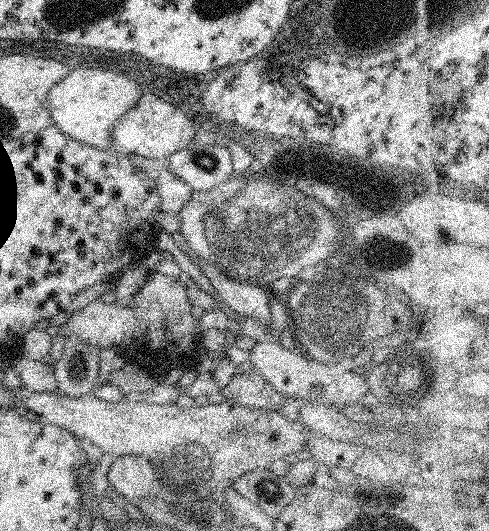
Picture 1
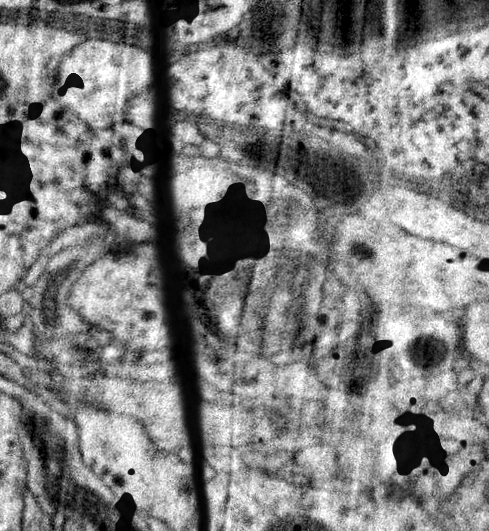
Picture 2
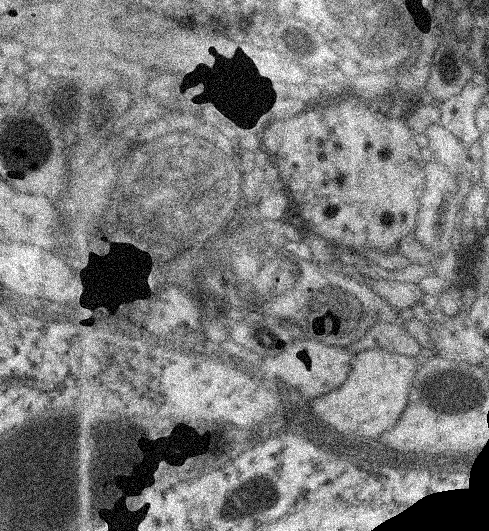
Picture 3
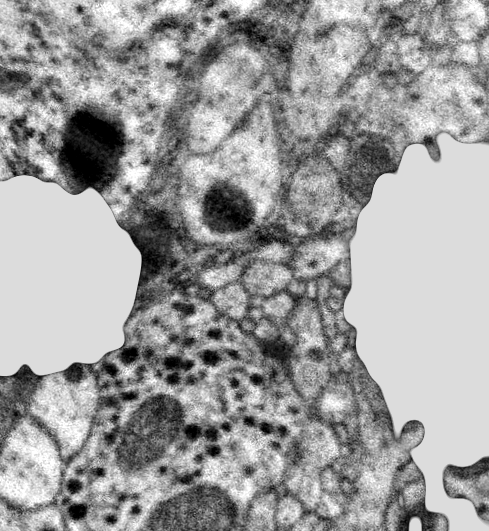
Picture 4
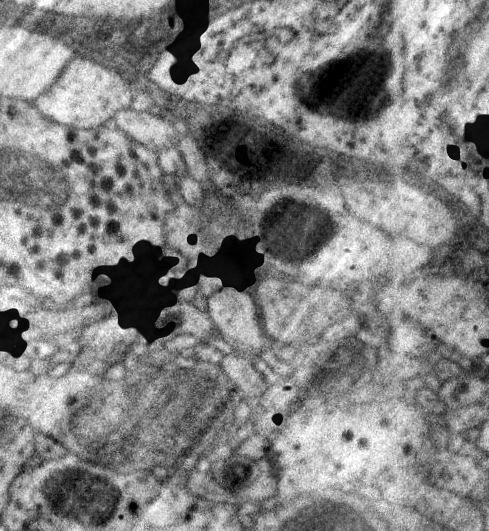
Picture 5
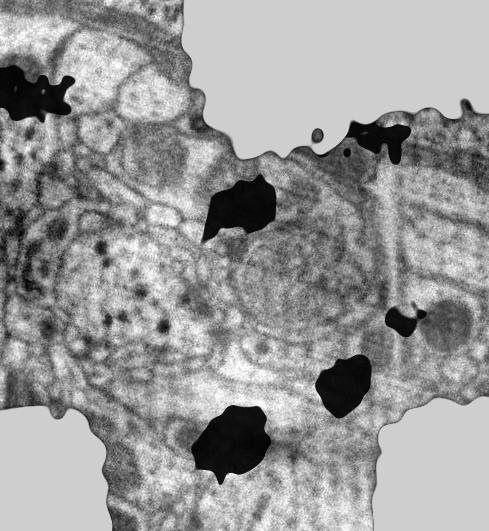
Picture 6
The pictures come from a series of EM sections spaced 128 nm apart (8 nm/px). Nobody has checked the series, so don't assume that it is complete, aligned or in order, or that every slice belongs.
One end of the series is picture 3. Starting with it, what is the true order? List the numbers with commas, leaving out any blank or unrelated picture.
3, 6, 2, 1, 5, 4

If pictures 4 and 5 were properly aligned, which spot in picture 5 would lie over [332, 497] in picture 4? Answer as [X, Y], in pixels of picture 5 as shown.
[4, 364]

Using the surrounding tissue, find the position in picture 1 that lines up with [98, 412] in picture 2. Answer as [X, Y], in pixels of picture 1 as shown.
[126, 444]

